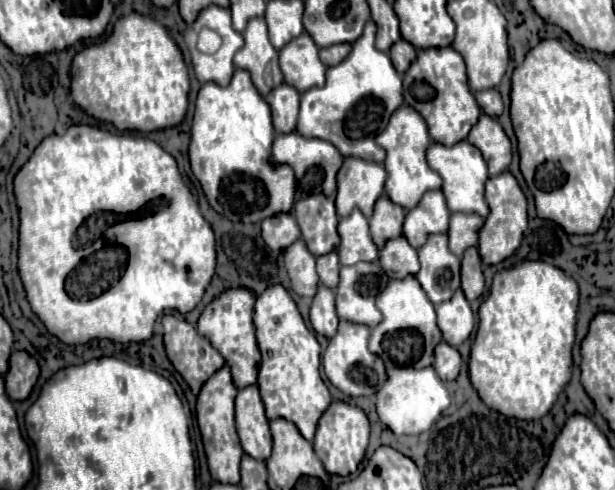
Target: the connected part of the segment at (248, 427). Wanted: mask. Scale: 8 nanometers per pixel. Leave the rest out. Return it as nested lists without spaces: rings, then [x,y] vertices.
[[[248,386],[236,396],[236,430],[244,452],[256,460],[268,460],[272,452],[272,434],[258,386]]]

